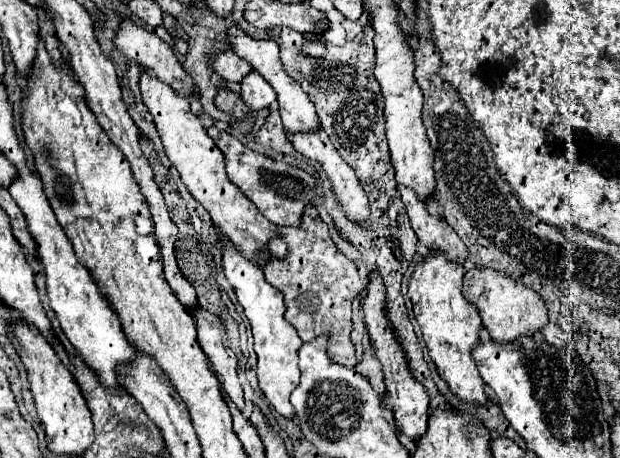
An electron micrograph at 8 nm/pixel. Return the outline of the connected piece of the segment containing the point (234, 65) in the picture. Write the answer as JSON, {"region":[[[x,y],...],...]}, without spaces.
{"region":[[[224,49],[224,51],[216,51],[210,55],[210,65],[212,69],[226,81],[230,83],[240,83],[242,77],[246,73],[250,73],[250,65],[240,59],[232,49]]]}

